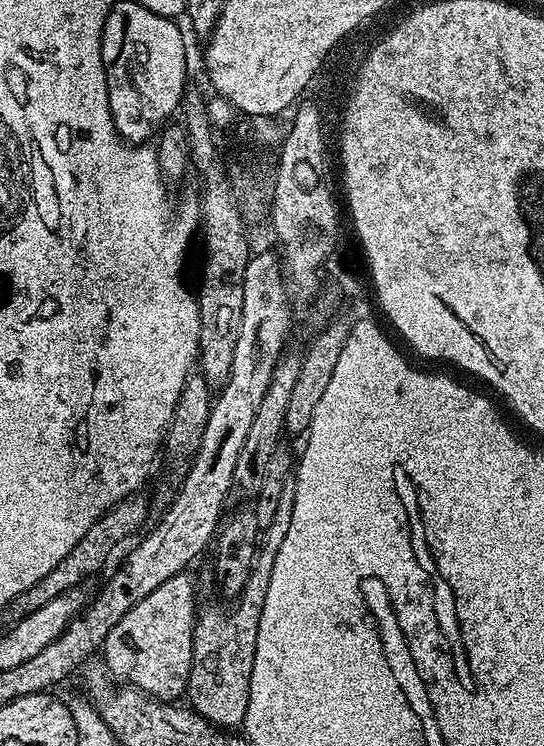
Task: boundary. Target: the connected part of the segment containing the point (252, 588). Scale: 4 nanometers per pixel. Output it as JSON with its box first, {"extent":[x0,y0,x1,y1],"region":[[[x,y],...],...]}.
{"extent":[186,478,295,730],"region":[[[290,478],[286,486],[282,486],[282,495],[278,507],[274,510],[274,518],[270,526],[262,529],[260,543],[256,549],[256,557],[252,560],[250,578],[246,578],[246,586],[242,586],[242,594],[234,601],[233,612],[223,612],[220,608],[208,608],[199,613],[196,623],[192,625],[192,661],[186,689],[187,703],[191,709],[209,723],[221,730],[236,730],[246,718],[246,706],[250,702],[250,670],[254,670],[254,654],[258,646],[258,622],[262,618],[262,606],[266,602],[266,590],[270,590],[270,574],[274,570],[274,558],[278,558],[278,550],[282,550],[282,541],[290,530],[290,518],[294,518],[295,479]]]}

